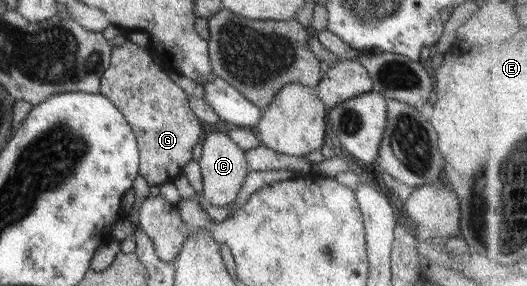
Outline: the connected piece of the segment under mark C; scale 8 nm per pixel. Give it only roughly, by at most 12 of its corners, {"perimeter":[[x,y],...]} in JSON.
{"perimeter":[[227,134],[202,143],[202,195],[212,206],[235,202],[250,171]]}

